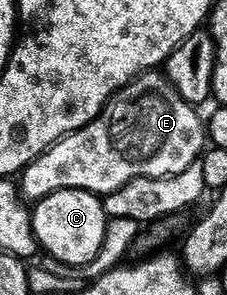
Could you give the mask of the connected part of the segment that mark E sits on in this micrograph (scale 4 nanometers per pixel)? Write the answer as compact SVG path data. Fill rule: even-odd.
M146 71L128 81L122 89L109 96L109 102L99 115L83 127L71 131L66 137L47 147L19 174L19 192L26 202L36 203L40 197L51 195L60 189L86 189L98 195L106 195L123 187L129 180L140 177L167 177L183 171L200 158L207 145L207 125L198 110L169 82L164 72Z

